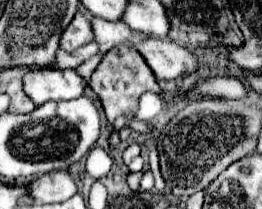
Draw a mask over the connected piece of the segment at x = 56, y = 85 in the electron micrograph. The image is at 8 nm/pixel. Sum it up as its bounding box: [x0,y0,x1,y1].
[23,68,85,106]

